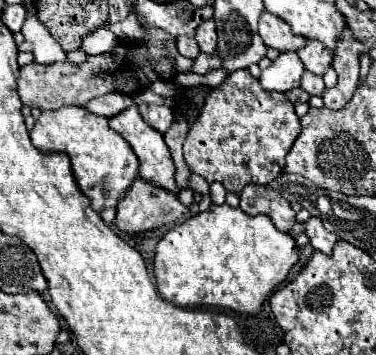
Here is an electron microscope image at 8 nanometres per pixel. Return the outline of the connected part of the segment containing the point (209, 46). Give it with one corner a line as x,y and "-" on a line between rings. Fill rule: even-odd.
214,19
204,21
204,23
196,29
196,41
198,41
198,45
200,45
200,51
214,53
216,43
218,43
218,35
216,35
216,21
214,21

